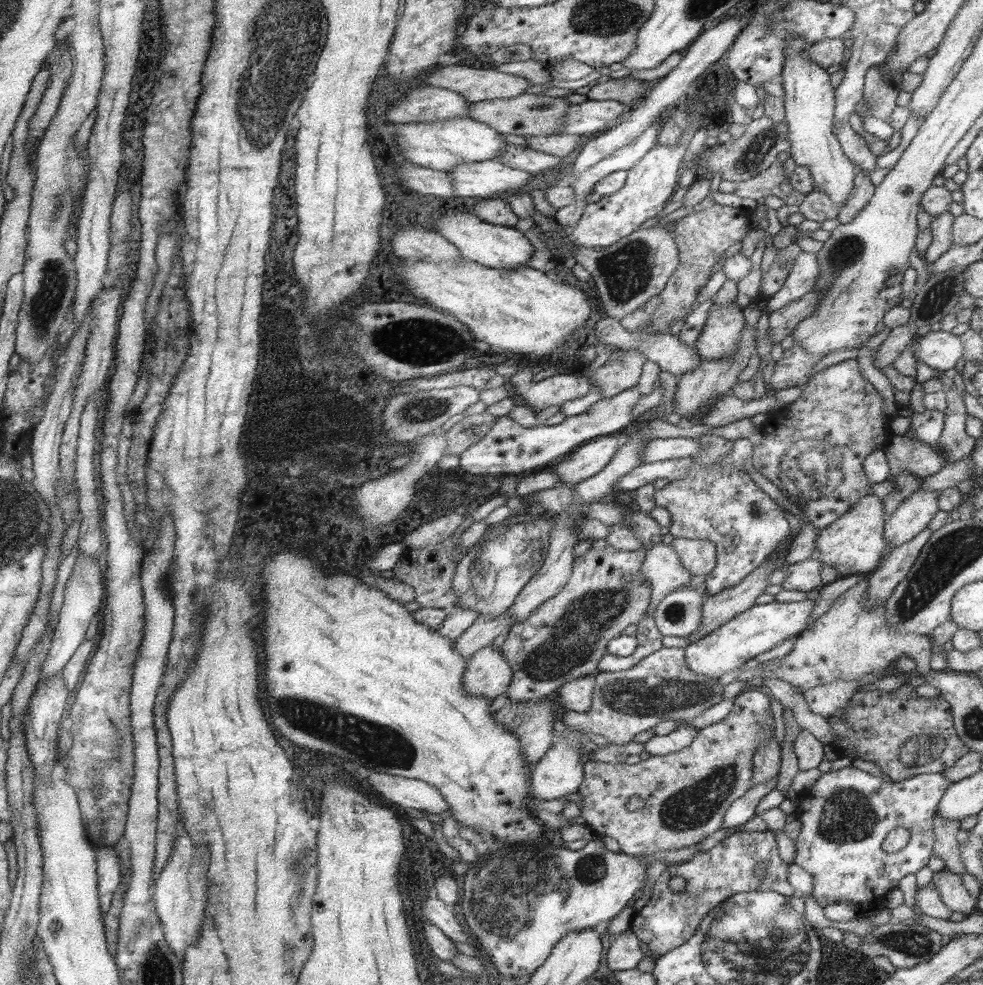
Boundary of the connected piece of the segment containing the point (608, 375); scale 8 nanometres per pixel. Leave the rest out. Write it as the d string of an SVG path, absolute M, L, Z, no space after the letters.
M637 348L622 351L624 356L621 356L619 360L615 362L608 360L588 378L593 390L598 392L600 400L636 387L641 378L642 366L648 362L646 356Z

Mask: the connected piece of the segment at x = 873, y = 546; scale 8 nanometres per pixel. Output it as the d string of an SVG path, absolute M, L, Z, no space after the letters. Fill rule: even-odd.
M869 494L862 497L848 513L818 531L815 536L815 548L820 552L818 561L823 566L836 569L842 578L873 573L881 566L884 553L888 550L884 535L886 517L884 502L879 496Z

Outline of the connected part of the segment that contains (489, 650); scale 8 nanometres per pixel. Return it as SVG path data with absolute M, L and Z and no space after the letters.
M488 644L467 660L463 684L468 695L494 701L508 693L512 678L513 667L504 654Z

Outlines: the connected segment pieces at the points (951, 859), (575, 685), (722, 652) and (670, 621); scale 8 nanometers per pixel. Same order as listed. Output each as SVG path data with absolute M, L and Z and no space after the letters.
M935 813L934 834L937 839L934 842L934 854L944 860L944 870L959 875L965 872L965 862L962 860L959 843L956 840L960 829L960 821L947 820Z
M595 675L569 680L555 693L558 704L563 710L586 712L592 708L592 694L595 686Z
M814 597L802 602L783 604L774 601L771 604L758 604L746 610L733 621L714 630L696 643L689 644L685 650L685 661L690 670L708 678L720 678L733 670L741 668L755 655L769 652L790 637L798 637L810 626L814 609Z
M682 586L670 592L654 611L654 622L664 636L688 638L698 630L702 620L702 606L705 594L693 590L691 586Z

